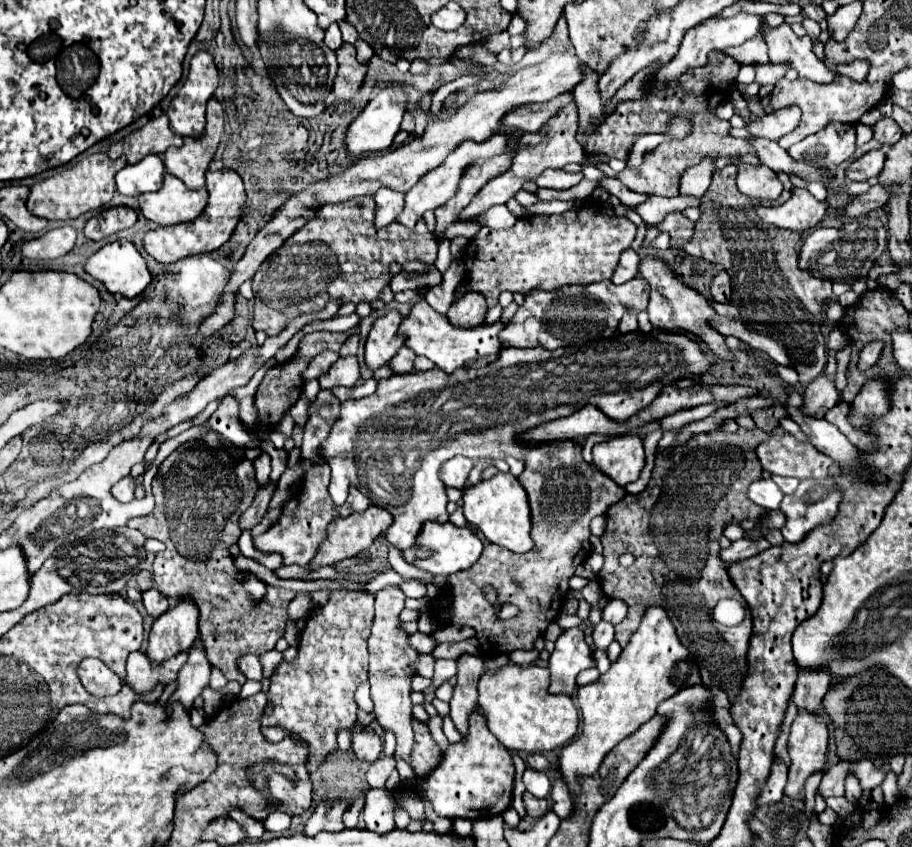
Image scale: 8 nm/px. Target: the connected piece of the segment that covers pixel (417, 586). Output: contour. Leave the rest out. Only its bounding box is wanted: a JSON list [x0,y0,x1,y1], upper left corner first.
[399,581,427,599]

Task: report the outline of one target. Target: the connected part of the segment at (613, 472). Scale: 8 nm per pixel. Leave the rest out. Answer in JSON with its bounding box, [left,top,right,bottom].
[593,435,645,487]

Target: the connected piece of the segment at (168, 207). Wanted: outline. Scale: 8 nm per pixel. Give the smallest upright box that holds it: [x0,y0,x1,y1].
[139,173,207,225]

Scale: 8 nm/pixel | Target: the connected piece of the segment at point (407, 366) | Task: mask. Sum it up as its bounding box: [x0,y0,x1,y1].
[389,347,415,373]

